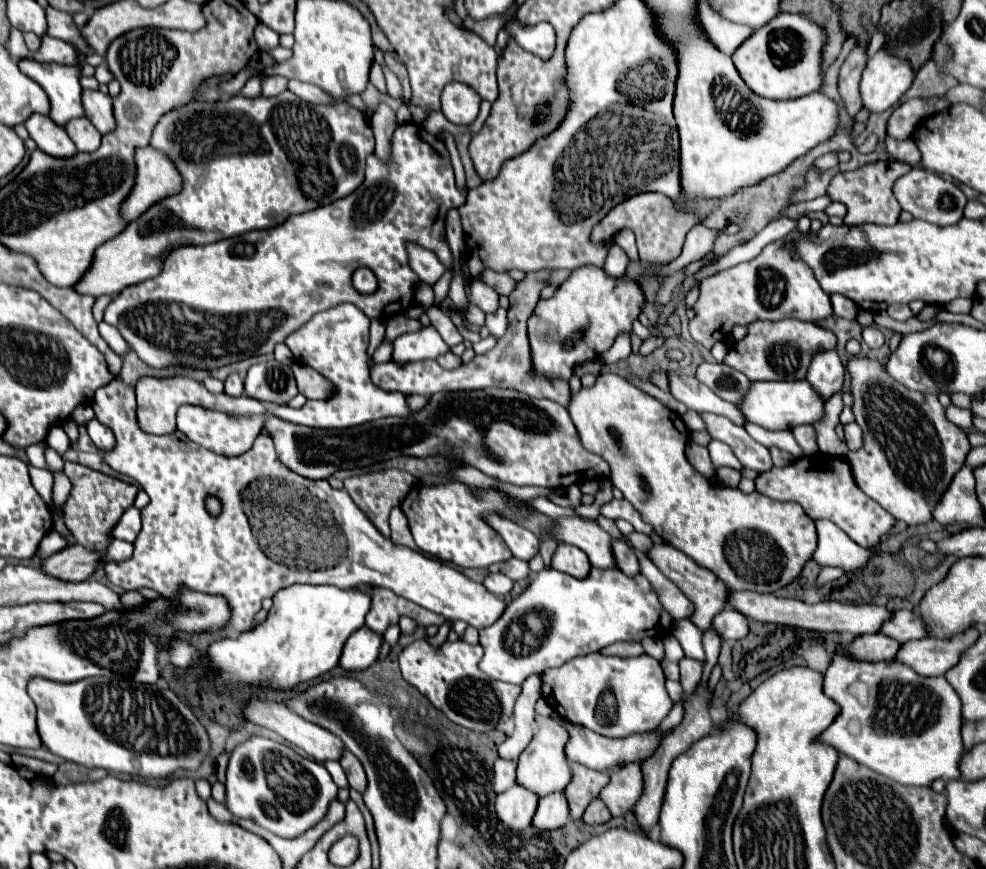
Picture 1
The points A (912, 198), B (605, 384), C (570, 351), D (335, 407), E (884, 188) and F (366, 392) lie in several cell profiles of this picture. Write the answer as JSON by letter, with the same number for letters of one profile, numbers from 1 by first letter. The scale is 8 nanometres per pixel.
{"A":1,"B":2,"C":3,"D":4,"E":5,"F":4}

